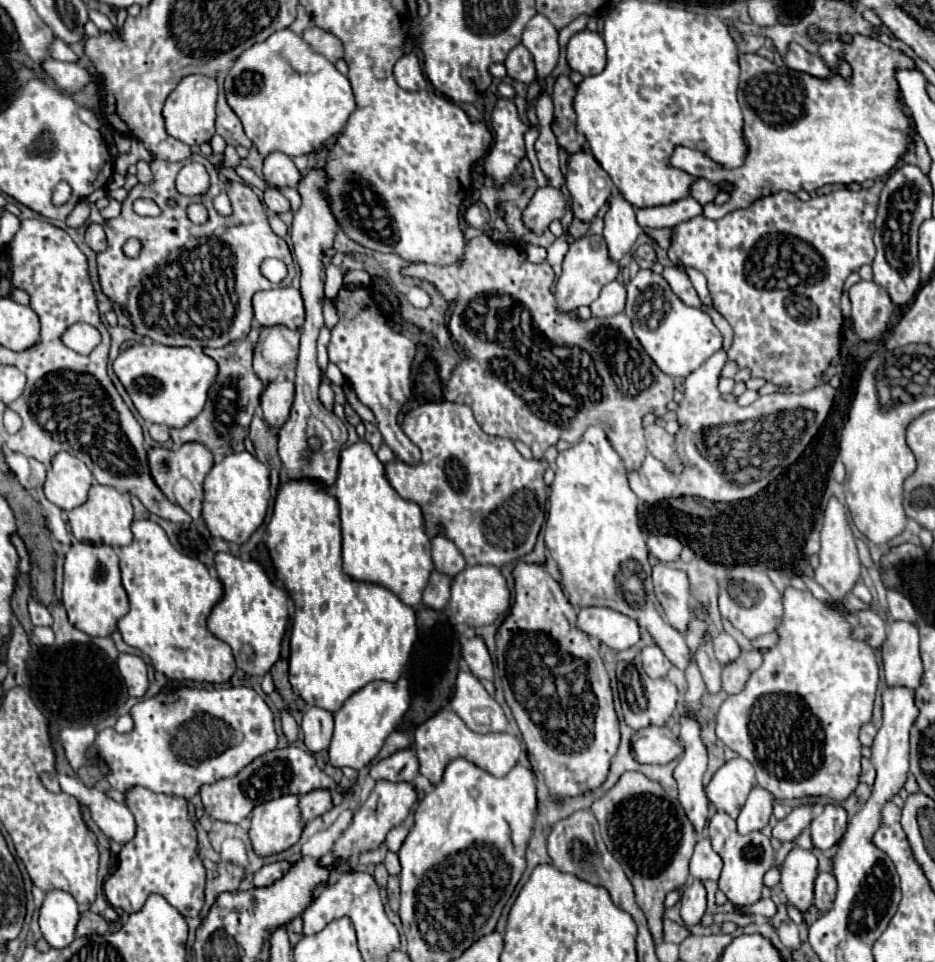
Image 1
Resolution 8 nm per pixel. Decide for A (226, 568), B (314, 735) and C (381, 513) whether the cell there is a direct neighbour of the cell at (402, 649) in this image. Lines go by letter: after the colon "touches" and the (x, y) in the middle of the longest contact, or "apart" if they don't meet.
A: touches (287, 591)
B: touches (321, 708)
C: touches (351, 576)

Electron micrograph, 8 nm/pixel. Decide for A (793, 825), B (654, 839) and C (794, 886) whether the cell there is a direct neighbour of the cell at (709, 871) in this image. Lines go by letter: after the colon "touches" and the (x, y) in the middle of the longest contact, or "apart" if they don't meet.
A: apart
B: touches (691, 856)
C: apart

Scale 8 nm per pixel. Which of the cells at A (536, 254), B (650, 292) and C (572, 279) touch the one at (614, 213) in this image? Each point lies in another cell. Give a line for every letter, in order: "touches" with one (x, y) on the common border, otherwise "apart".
A: apart
B: apart
C: touches (608, 249)

